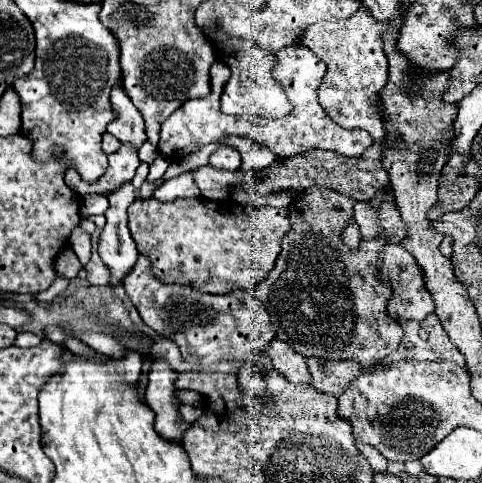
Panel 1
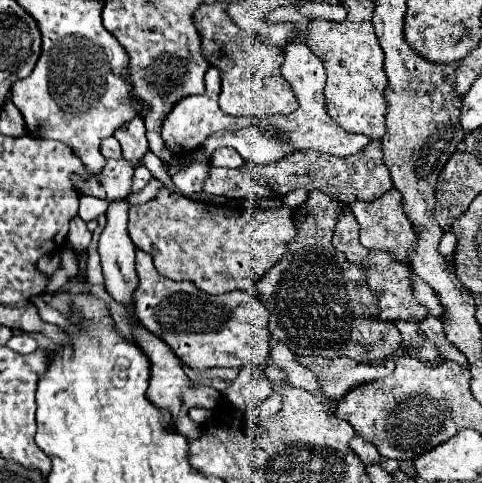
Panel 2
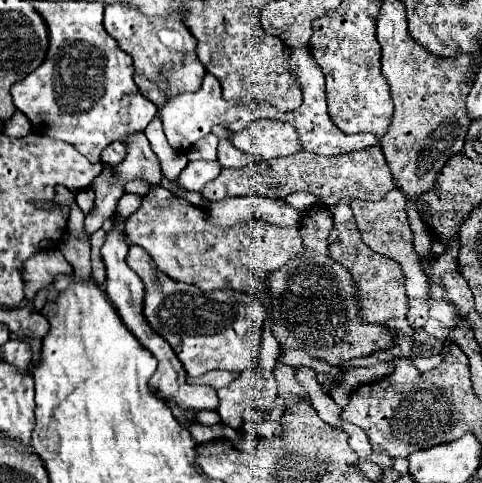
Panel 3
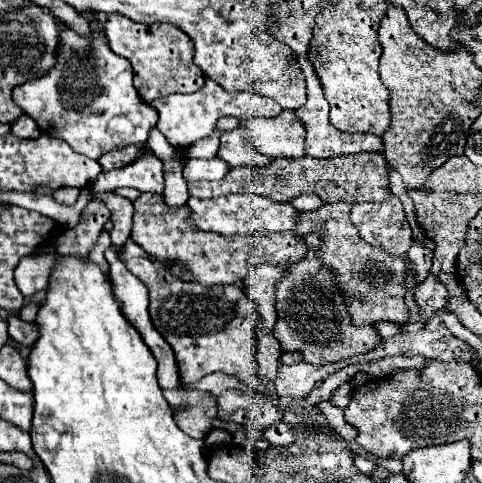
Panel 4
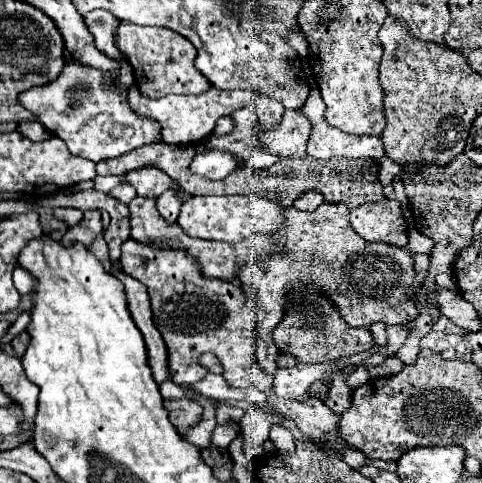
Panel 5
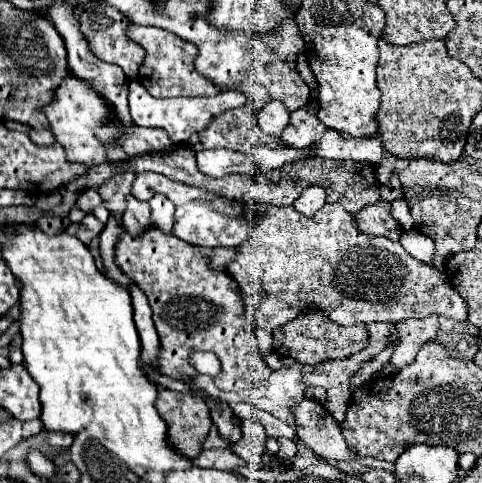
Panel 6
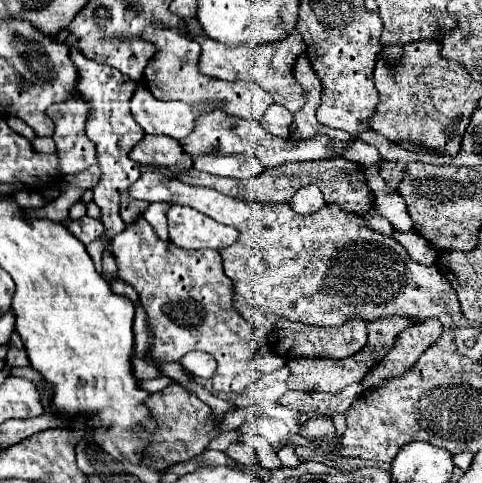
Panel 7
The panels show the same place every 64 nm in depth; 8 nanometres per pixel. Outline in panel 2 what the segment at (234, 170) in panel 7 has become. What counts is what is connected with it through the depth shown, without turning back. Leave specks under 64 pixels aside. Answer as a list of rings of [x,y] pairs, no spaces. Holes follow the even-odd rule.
[[[192,162],[190,166],[186,166],[174,174],[174,184],[184,194],[200,192],[204,180],[208,178],[208,168],[210,168],[208,162]]]

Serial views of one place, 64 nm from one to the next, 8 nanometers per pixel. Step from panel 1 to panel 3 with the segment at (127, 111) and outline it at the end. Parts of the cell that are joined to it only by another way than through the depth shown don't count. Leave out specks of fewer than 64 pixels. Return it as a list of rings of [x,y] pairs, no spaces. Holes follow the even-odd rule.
[[[144,134],[130,136],[126,140],[128,154],[122,164],[116,166],[116,172],[120,172],[120,180],[132,182],[132,180],[142,180],[148,186],[160,186],[162,172],[160,172],[160,162],[156,160],[156,154],[152,152],[148,140]]]

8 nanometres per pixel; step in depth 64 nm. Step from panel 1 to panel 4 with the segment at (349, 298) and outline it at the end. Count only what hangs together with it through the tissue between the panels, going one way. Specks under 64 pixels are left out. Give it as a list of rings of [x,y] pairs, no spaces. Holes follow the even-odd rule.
[[[308,236],[306,244],[310,248],[306,258],[288,268],[288,274],[278,282],[276,290],[278,322],[274,326],[274,336],[282,352],[300,352],[304,362],[324,366],[376,348],[376,344],[382,342],[376,328],[356,328],[350,322],[344,298],[334,284],[336,276],[320,264],[316,256],[320,236]]]

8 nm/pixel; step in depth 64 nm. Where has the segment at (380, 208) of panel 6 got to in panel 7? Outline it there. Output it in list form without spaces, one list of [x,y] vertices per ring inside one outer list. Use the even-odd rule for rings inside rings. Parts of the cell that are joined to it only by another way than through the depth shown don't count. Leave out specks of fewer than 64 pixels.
[[[370,210],[368,214],[364,214],[364,220],[366,220],[366,226],[368,226],[368,228],[372,228],[372,230],[384,234],[384,236],[392,236],[392,232],[394,232],[392,224],[390,224],[386,218],[378,216],[374,210]]]

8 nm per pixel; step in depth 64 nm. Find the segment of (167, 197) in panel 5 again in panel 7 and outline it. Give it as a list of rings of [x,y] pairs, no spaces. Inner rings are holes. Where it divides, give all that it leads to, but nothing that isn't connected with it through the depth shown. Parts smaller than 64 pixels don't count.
[[[156,202],[156,204],[150,204],[144,212],[144,218],[148,220],[148,224],[154,228],[156,236],[160,236],[162,240],[168,240],[168,224],[166,224],[166,210],[168,210],[168,204],[164,202]]]

